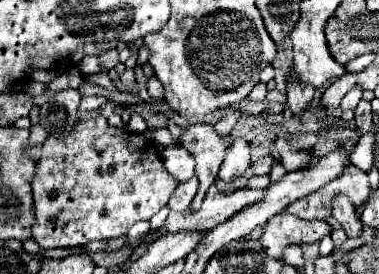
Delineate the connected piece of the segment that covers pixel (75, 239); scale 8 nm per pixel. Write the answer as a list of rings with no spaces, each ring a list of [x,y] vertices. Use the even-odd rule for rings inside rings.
[[[104,117],[76,123],[66,139],[48,137],[42,145],[42,157],[36,163],[36,175],[32,181],[34,215],[32,239],[42,249],[80,247],[92,239],[114,239],[126,235],[128,229],[142,219],[150,219],[160,211],[178,181],[164,169],[154,143],[146,141],[140,133],[110,127]]]

